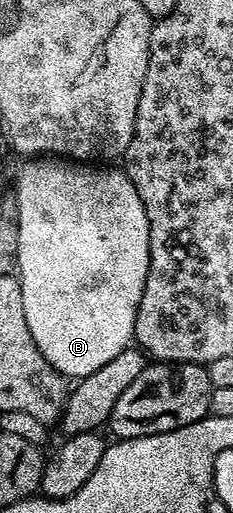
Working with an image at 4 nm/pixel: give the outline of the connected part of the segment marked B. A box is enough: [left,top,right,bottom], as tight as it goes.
[16,156,150,380]

